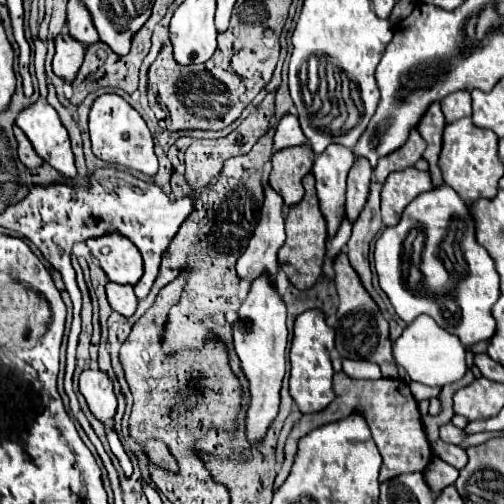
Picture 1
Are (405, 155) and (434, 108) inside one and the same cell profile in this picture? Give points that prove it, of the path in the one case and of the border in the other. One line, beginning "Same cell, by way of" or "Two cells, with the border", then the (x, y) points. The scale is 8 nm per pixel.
Two cells, with the border (417, 127), (417, 131), (423, 136), (423, 139), (426, 141), (427, 144), (427, 148), (426, 151), (423, 153), (423, 157)

